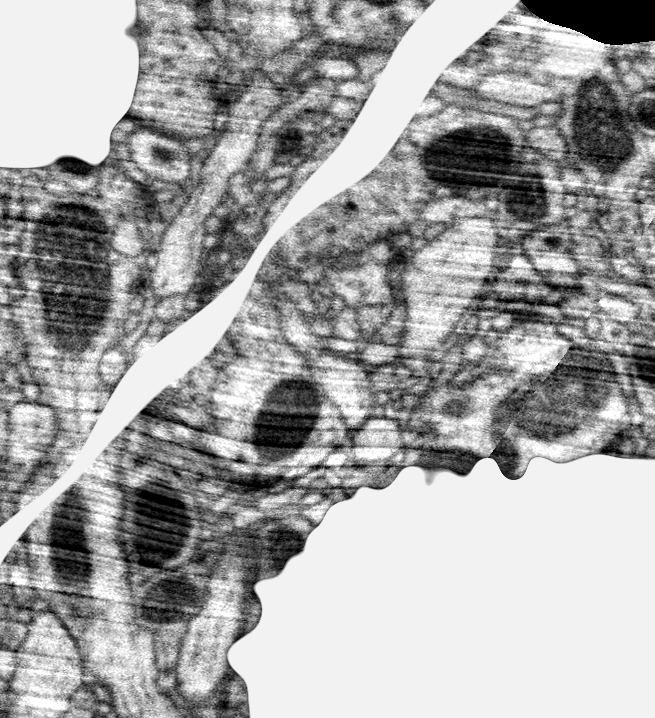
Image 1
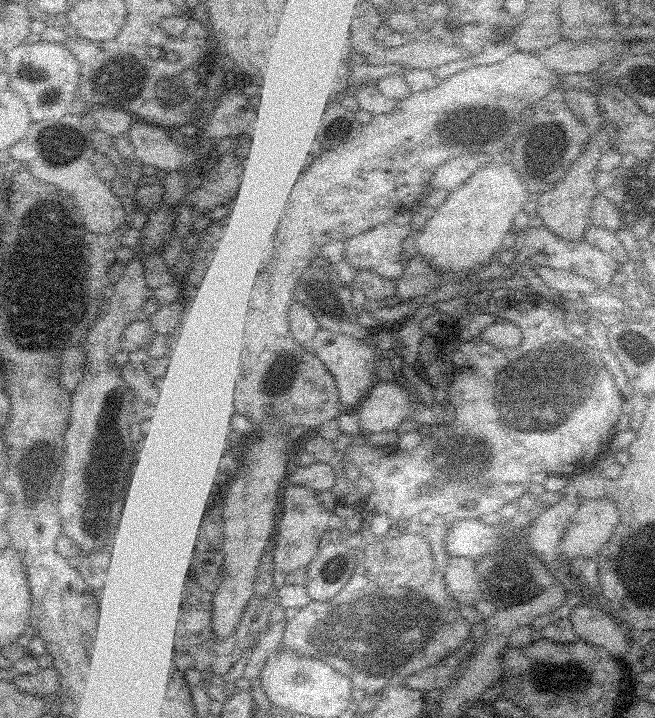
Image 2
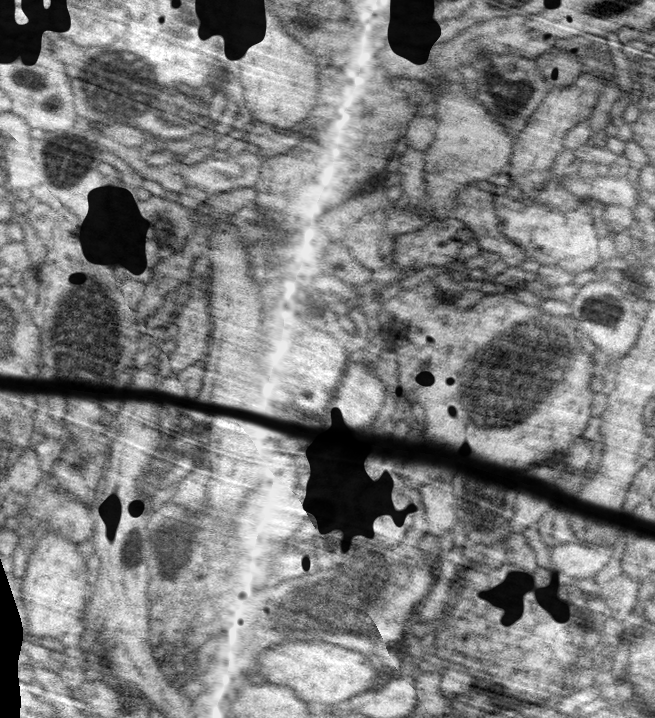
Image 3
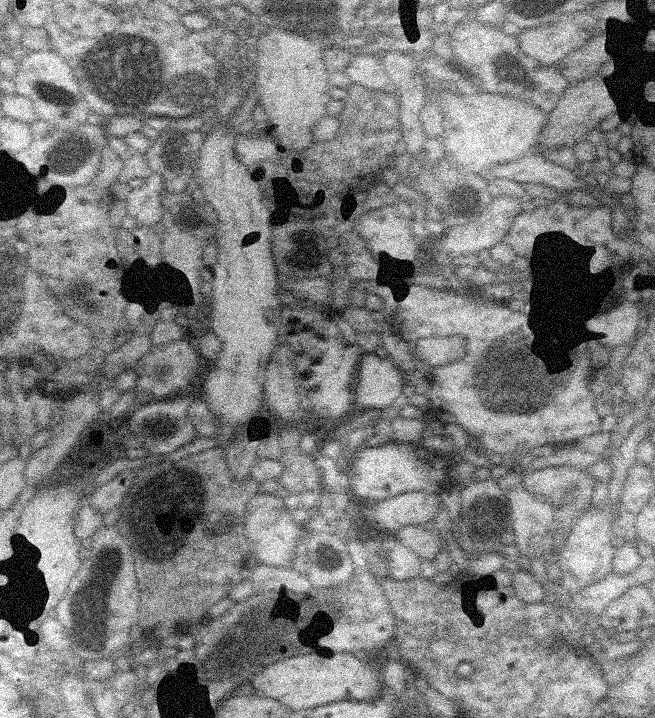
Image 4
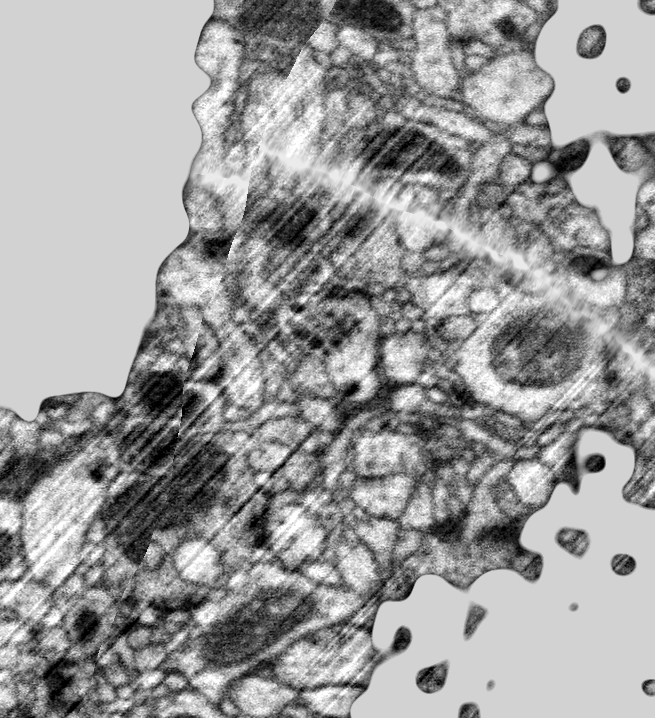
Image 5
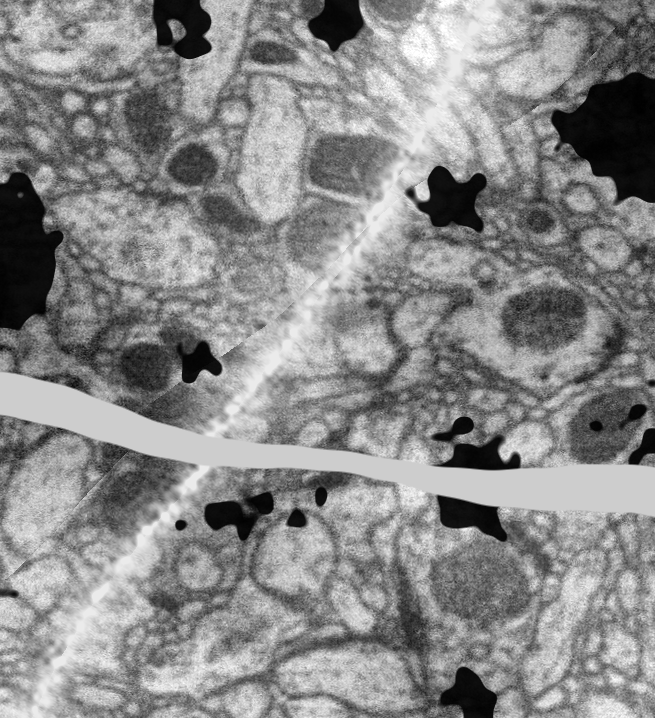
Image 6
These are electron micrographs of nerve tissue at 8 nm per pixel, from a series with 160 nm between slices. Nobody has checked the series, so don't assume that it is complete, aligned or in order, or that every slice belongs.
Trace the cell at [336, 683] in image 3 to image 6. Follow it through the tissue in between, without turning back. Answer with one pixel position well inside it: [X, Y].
[370, 676]

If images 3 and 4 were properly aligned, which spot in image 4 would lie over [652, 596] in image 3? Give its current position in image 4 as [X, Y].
[653, 640]

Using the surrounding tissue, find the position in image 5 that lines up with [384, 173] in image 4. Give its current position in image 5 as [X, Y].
[382, 151]

